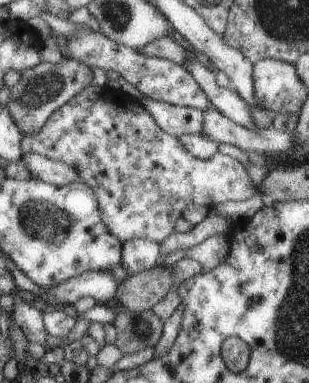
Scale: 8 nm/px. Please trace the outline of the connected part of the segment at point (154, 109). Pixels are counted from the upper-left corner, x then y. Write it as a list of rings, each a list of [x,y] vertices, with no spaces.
[[[143,96],[135,100],[167,134],[174,137],[182,134],[202,134],[203,111],[170,105]]]

